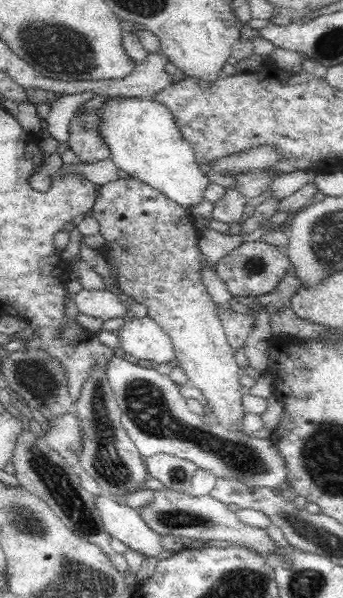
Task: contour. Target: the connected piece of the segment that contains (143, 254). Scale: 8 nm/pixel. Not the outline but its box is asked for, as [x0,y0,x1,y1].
[86,177,249,436]

